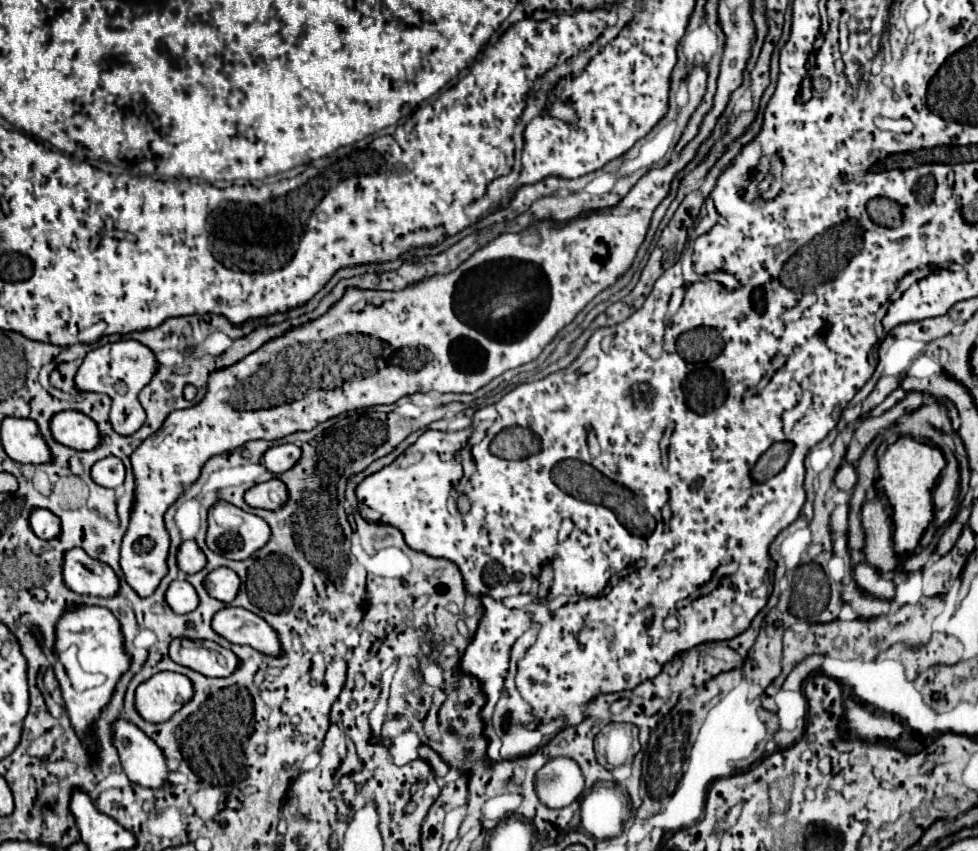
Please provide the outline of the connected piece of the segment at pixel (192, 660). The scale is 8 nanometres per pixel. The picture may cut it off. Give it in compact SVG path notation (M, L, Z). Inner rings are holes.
M174 638L170 644L170 658L210 678L230 676L238 668L236 654L210 640Z

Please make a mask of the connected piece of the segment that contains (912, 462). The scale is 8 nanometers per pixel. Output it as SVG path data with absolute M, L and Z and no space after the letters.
M910 436L898 438L898 442L894 442L880 458L880 478L876 482L876 494L886 498L892 506L894 552L898 556L910 554L932 522L932 488L944 464L944 456L938 448L918 442Z

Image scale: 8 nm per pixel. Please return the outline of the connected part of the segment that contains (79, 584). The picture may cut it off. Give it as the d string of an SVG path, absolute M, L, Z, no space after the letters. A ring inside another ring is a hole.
M72 548L64 554L64 584L78 594L102 598L116 596L120 590L116 572L108 564L90 558L82 548Z

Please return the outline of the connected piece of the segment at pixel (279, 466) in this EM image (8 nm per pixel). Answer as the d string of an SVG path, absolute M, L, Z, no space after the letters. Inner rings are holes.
M280 444L280 446L270 448L264 454L262 464L274 474L282 474L288 468L292 468L292 464L296 464L296 460L300 460L300 446L296 446L296 444Z

